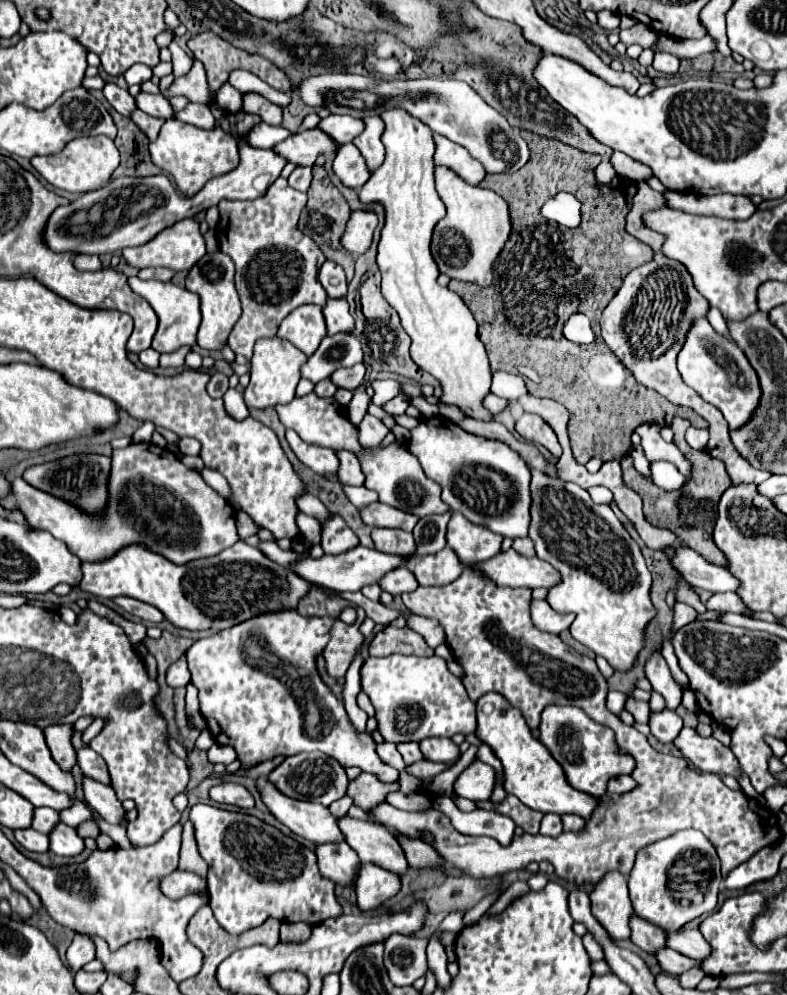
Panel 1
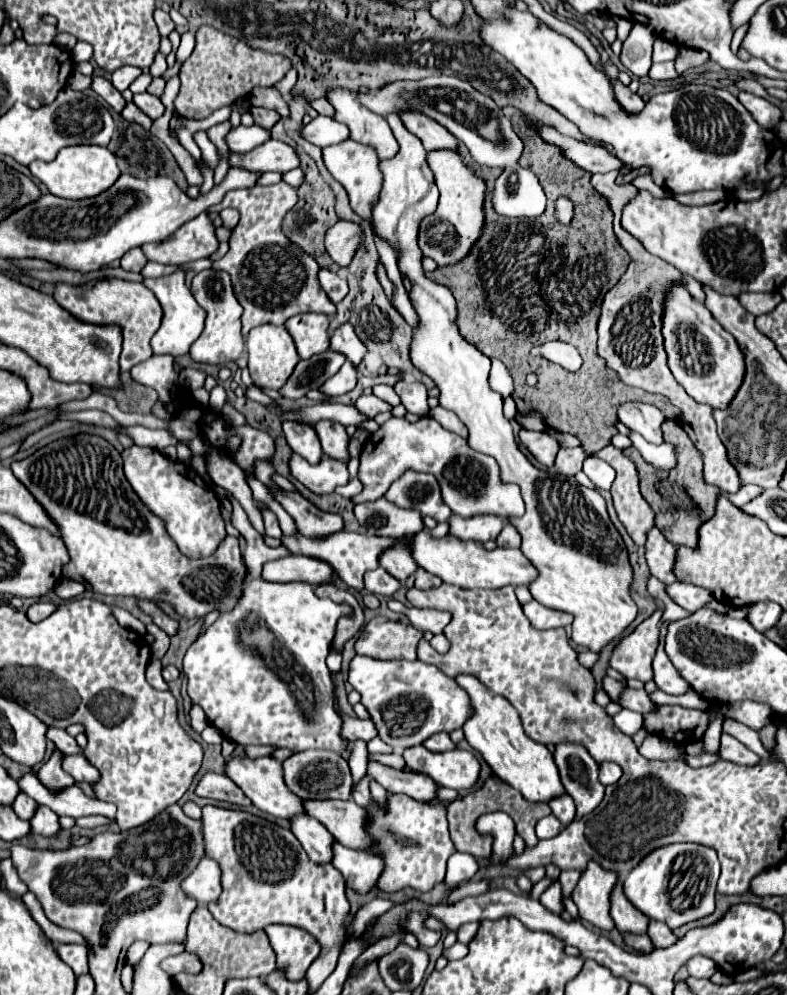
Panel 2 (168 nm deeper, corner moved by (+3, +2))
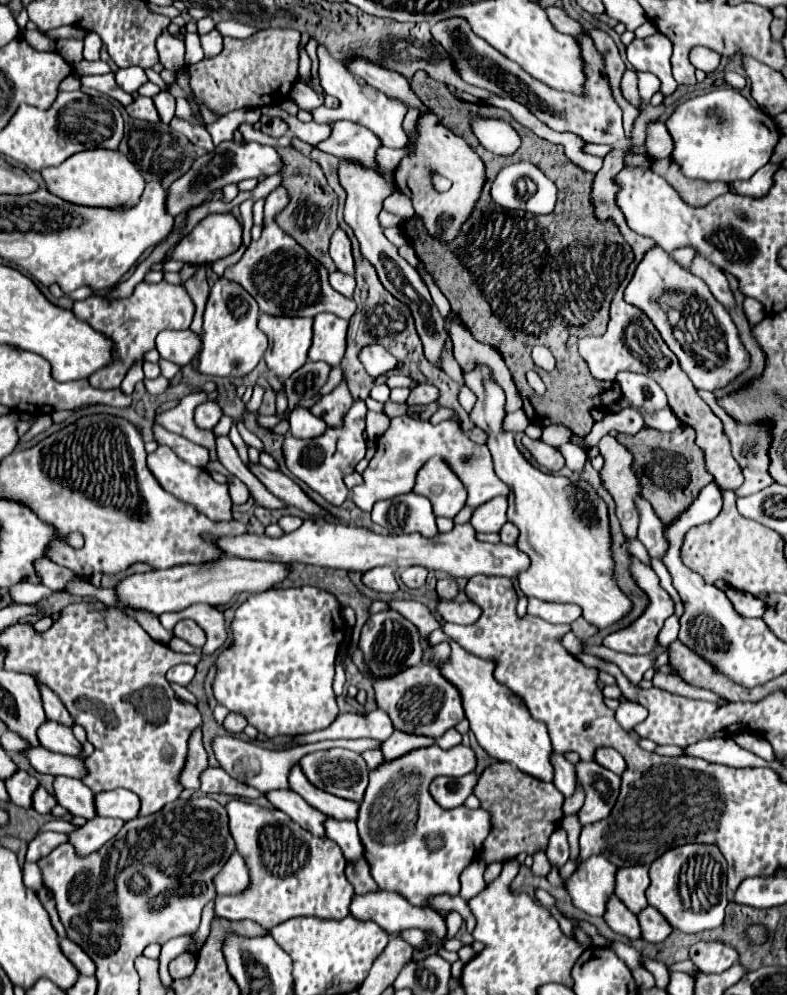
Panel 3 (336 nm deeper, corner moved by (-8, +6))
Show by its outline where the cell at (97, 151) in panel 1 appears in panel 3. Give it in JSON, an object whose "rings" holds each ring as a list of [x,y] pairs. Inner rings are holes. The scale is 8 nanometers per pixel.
{"rings":[[[85,150],[59,166],[43,168],[41,178],[47,184],[47,190],[53,196],[77,206],[91,206],[91,208],[133,208],[143,190],[145,178],[137,172],[137,168],[117,150]]]}

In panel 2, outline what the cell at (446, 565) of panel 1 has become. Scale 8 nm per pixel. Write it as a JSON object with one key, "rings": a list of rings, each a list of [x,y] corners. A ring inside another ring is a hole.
{"rings":[[[418,568],[418,570],[414,572],[414,578],[416,578],[414,586],[416,586],[416,588],[420,588],[420,590],[430,590],[430,588],[438,588],[438,586],[442,584],[442,580],[440,580],[438,576],[434,576],[434,574],[430,574],[430,572],[422,570],[422,568]]]}

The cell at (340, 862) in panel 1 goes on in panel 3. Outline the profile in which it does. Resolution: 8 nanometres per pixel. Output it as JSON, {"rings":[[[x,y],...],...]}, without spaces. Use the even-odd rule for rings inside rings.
{"rings":[[[273,790],[267,792],[265,798],[281,812],[285,812],[293,822],[297,822],[301,828],[315,832],[315,836],[323,836],[325,828],[321,824],[325,822],[325,814],[317,812],[313,806],[309,806],[301,796],[297,796],[293,790]]]}

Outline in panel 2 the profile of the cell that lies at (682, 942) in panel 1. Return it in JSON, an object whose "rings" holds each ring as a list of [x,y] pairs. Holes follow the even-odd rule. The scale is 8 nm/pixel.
{"rings":[[[654,920],[650,922],[648,936],[650,936],[650,940],[654,942],[656,948],[668,948],[668,946],[678,942],[678,936],[670,928],[666,928],[666,924],[658,924]]]}

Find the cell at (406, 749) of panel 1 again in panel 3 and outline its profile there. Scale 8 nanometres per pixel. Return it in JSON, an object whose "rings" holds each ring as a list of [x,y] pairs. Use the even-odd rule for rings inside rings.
{"rings":[[[437,744],[427,748],[411,750],[395,760],[383,760],[375,770],[371,770],[371,782],[365,790],[365,798],[359,804],[357,828],[359,838],[365,848],[365,860],[371,868],[371,876],[379,890],[397,892],[409,900],[409,904],[419,908],[431,908],[429,898],[439,894],[457,896],[461,882],[461,872],[481,856],[483,842],[491,832],[491,814],[481,808],[469,809],[466,806],[455,810],[443,810],[429,794],[429,784],[437,776],[465,776],[477,766],[475,752],[463,744],[443,750]]]}

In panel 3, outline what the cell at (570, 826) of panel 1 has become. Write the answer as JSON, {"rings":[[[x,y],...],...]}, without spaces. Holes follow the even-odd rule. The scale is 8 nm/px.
{"rings":[[[551,754],[553,760],[553,784],[567,798],[575,792],[575,766],[563,754]]]}

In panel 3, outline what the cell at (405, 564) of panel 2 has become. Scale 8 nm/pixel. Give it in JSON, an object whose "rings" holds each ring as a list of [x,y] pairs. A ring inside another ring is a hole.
{"rings":[[[411,566],[411,568],[401,572],[403,584],[411,590],[417,590],[417,588],[425,586],[425,578],[427,578],[427,570],[423,566]]]}

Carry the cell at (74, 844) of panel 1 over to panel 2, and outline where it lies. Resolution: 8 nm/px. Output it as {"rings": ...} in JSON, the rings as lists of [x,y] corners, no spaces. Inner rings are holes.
{"rings":[[[42,806],[38,808],[38,812],[36,812],[34,820],[30,820],[30,824],[32,824],[32,832],[40,834],[44,838],[54,838],[62,830],[58,816],[54,812],[50,812],[50,808],[42,808]]]}

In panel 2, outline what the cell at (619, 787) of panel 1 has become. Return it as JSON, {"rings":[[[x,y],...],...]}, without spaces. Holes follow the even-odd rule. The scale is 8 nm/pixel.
{"rings":[[[602,762],[600,764],[600,780],[604,786],[616,784],[620,776],[622,776],[622,768],[618,764],[614,764],[614,762]]]}

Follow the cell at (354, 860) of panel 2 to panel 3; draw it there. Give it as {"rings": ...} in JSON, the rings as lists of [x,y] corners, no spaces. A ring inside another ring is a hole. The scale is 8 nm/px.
{"rings":[[[327,816],[323,826],[325,826],[327,838],[331,838],[339,844],[343,856],[349,862],[355,862],[355,860],[363,858],[365,850],[361,848],[361,840],[357,836],[357,826],[355,826],[353,820],[337,820],[337,818]]]}

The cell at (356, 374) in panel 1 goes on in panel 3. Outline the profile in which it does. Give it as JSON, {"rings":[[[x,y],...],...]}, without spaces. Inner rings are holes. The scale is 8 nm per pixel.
{"rings":[[[333,368],[331,372],[329,372],[329,378],[327,378],[327,382],[325,382],[325,386],[319,390],[319,396],[325,396],[325,394],[329,394],[339,382],[341,382],[341,378],[343,378],[343,372],[341,372],[341,368]]]}

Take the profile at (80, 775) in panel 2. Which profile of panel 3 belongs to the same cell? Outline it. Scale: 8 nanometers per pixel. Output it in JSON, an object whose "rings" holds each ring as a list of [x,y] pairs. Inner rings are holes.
{"rings":[[[45,720],[45,724],[41,724],[37,730],[37,738],[39,744],[51,752],[61,752],[81,758],[81,744],[75,740],[71,726],[59,724],[55,720]]]}

